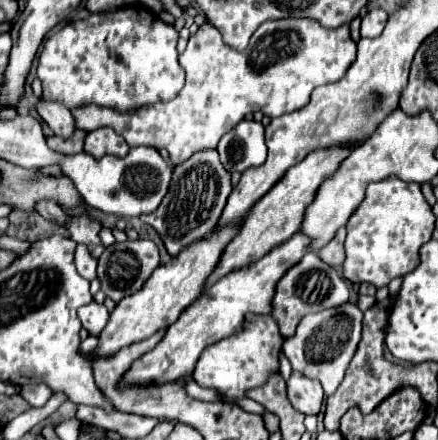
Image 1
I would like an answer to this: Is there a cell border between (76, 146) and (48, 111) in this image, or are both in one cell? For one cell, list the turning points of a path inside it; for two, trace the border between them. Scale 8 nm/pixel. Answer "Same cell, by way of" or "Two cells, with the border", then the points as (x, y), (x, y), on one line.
Two cells, with the border (54, 135), (59, 135), (63, 138), (68, 138), (73, 135), (74, 131), (76, 131)

